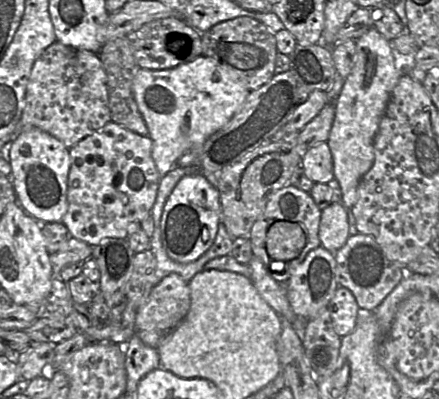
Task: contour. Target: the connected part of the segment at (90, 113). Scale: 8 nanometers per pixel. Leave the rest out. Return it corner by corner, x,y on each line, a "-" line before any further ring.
59,41
49,45
35,60
26,88
25,107
16,134
26,128
38,128
60,140
68,149
111,121
107,75
99,54
66,46

